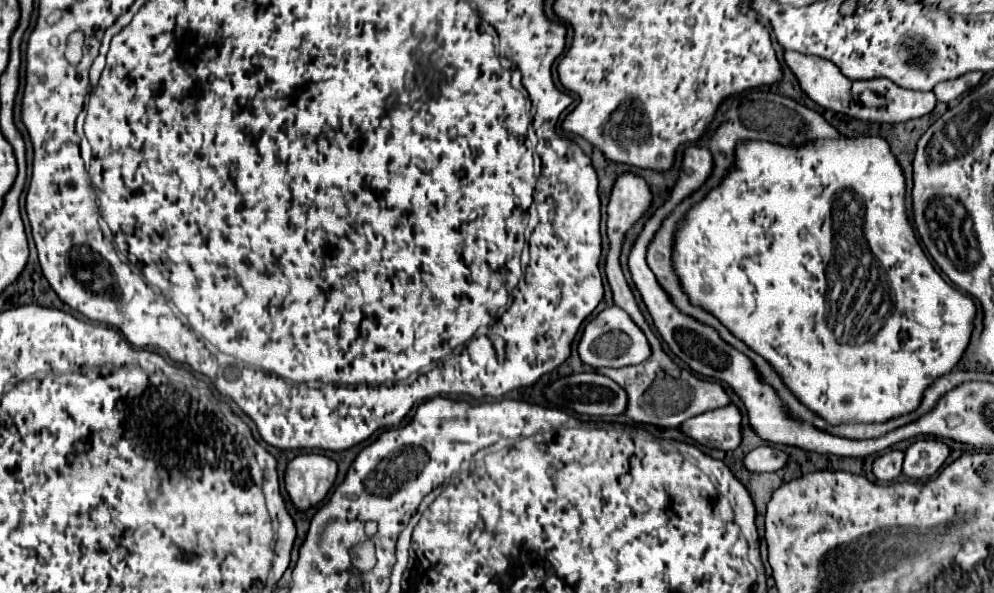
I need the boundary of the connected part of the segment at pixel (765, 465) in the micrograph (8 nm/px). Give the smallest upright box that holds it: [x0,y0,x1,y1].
[744,445,788,473]

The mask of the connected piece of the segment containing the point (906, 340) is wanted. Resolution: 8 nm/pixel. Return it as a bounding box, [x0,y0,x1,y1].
[676,137,976,425]

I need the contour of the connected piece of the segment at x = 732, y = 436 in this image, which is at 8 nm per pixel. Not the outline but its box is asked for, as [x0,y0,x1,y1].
[682,405,742,451]

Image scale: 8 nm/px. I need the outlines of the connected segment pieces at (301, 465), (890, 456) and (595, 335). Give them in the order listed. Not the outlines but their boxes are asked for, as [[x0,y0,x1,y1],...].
[[284,453,338,509],[872,449,904,481],[578,307,652,367]]

